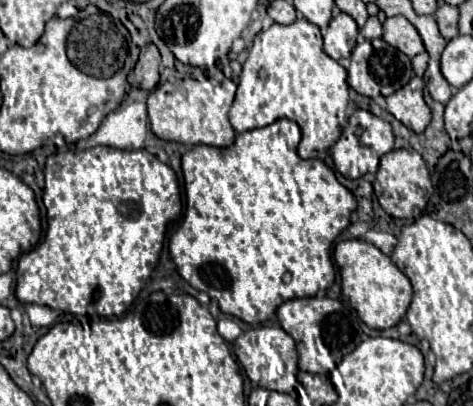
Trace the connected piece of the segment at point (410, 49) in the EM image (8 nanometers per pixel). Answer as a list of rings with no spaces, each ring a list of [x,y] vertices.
[[[394,16],[394,18],[386,18],[384,20],[384,34],[382,38],[398,48],[400,52],[404,52],[408,58],[414,58],[416,54],[424,52],[424,44],[420,34],[416,32],[416,28],[404,18],[404,16]]]

